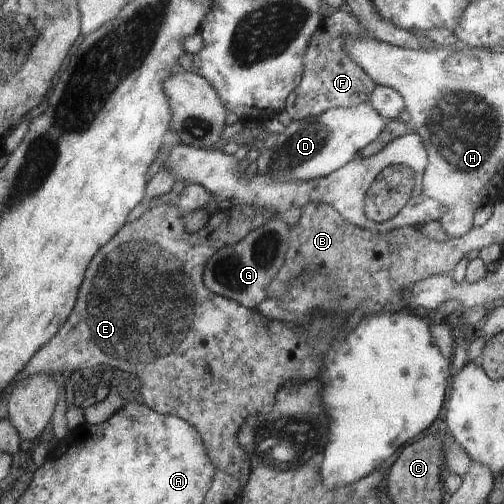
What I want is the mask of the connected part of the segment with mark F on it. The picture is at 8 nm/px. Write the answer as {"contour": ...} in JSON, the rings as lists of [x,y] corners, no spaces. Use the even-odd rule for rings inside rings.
{"contour":[[[341,7],[331,10],[323,21],[324,26],[319,26],[320,34],[312,38],[312,46],[308,45],[307,52],[304,53],[300,90],[296,90],[296,94],[287,100],[286,112],[292,121],[318,117],[328,109],[368,103],[376,88],[374,79],[351,57],[351,51],[347,49],[348,39],[354,42],[369,38],[359,19],[346,7]]]}

